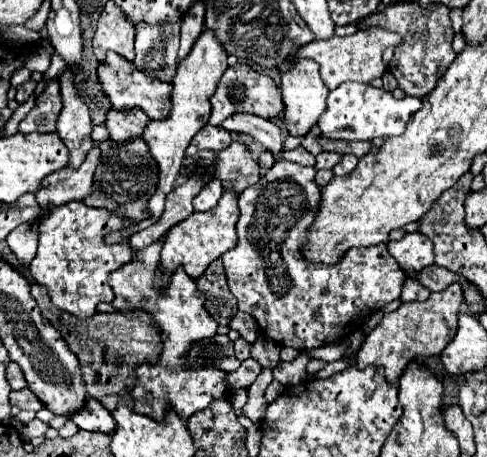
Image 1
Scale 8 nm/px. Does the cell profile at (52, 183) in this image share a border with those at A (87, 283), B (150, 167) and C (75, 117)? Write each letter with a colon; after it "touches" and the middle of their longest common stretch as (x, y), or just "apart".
A: touches (60, 204)
B: touches (93, 176)
C: touches (82, 161)

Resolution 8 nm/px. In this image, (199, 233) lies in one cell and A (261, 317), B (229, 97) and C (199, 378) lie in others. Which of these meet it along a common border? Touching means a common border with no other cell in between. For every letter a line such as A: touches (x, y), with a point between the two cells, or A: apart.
A: touches (235, 228)
B: apart
C: touches (184, 270)

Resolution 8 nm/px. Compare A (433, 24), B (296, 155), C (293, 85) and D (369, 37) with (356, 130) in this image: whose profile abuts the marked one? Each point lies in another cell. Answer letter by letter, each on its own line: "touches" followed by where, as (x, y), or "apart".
A: touches (414, 96)
B: apart
C: touches (325, 107)
D: touches (350, 81)

